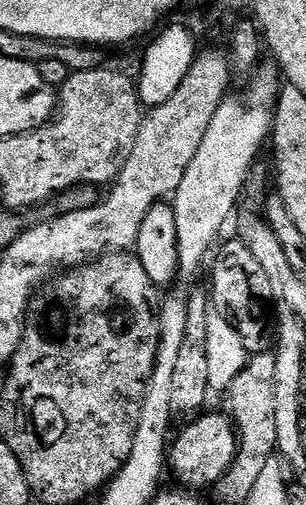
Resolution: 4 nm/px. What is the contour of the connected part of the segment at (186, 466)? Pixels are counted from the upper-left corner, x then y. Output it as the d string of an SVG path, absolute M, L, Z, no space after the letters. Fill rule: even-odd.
M220 410L198 414L177 437L167 451L167 467L185 489L215 485L227 473L237 452L237 429L232 419Z

